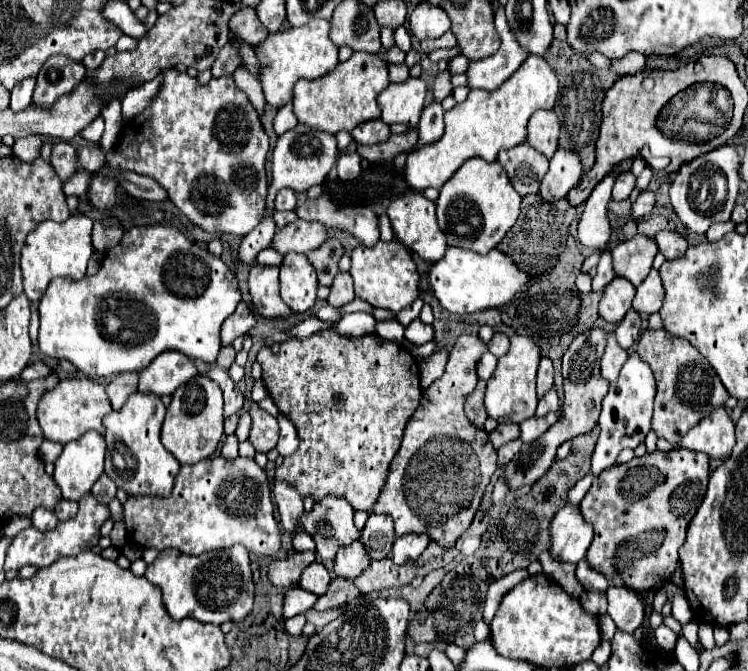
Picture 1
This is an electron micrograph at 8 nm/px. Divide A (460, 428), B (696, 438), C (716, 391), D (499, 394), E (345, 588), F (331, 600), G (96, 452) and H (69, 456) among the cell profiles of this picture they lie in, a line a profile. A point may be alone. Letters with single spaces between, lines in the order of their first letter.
A
B
C
D
E F
G H

